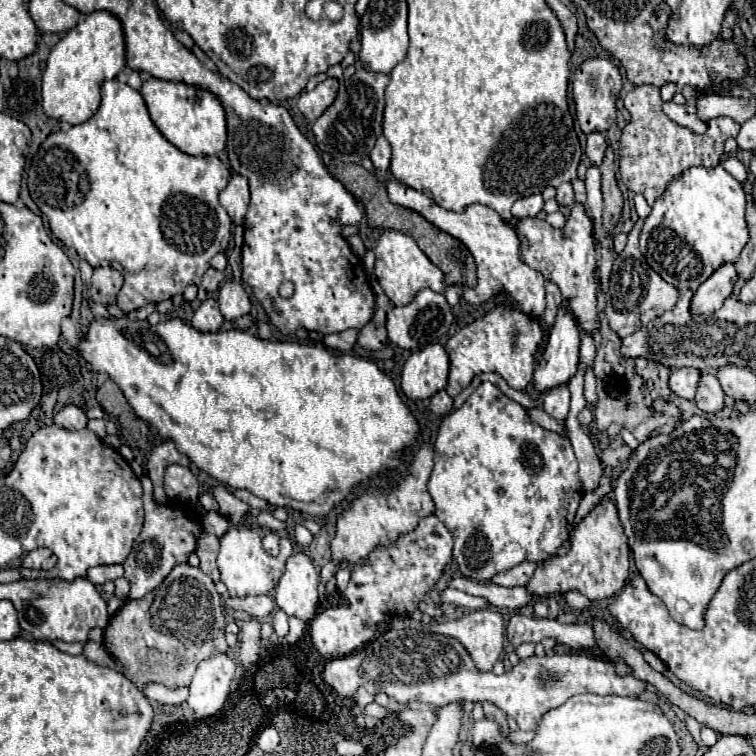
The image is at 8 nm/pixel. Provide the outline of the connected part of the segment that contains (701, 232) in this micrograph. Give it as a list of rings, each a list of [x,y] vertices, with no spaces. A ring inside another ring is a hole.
[[[722,166],[688,168],[674,178],[666,194],[654,202],[640,232],[640,250],[646,262],[678,290],[696,290],[722,264],[736,262],[746,242],[746,194]]]

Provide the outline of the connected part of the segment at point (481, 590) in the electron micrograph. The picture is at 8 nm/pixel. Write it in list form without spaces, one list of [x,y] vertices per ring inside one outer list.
[[[464,576],[452,578],[450,586],[464,590],[468,594],[474,594],[474,596],[482,596],[496,608],[510,608],[510,610],[522,608],[534,598],[534,594],[530,594],[526,588],[506,588],[506,586],[498,586],[492,582],[490,584],[488,582],[486,584],[484,582],[470,582]]]

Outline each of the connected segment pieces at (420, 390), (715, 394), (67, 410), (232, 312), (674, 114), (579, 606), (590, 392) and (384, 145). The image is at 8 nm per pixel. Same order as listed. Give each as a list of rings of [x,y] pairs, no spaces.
[[[440,344],[412,352],[402,368],[402,392],[410,400],[426,400],[448,384],[448,352]]]
[[[702,374],[702,382],[698,386],[698,394],[694,402],[706,414],[716,414],[724,408],[724,392],[714,374]]]
[[[64,406],[54,416],[54,424],[64,430],[82,430],[82,428],[86,428],[86,422],[88,422],[86,414],[76,406]]]
[[[226,282],[220,286],[218,304],[220,304],[220,312],[224,320],[230,320],[230,322],[240,316],[246,316],[252,308],[246,290],[238,282]]]
[[[692,100],[686,102],[684,106],[678,106],[674,102],[664,102],[662,110],[670,120],[674,120],[680,126],[686,126],[686,128],[690,128],[694,132],[704,132],[706,130],[706,124],[696,116],[696,108],[694,108]]]
[[[568,590],[568,592],[560,592],[560,596],[564,598],[564,602],[572,608],[572,610],[586,610],[590,606],[590,600],[580,594],[578,590]]]
[[[586,370],[584,374],[584,396],[590,404],[596,402],[596,376],[592,370]]]
[[[380,136],[376,146],[374,146],[374,150],[370,152],[370,158],[372,158],[376,170],[388,170],[390,168],[390,156],[392,156],[390,144],[386,142],[384,136]]]

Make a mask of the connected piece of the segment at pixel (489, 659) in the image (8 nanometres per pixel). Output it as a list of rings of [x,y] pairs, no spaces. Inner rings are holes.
[[[474,610],[456,620],[440,618],[430,628],[456,638],[472,656],[478,672],[490,672],[502,654],[504,620],[496,610]]]

